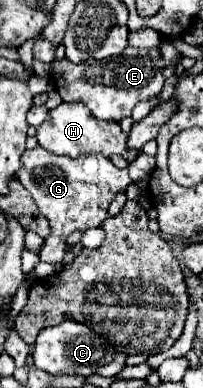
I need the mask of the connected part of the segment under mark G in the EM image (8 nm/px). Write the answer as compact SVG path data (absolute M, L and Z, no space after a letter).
M43 147L27 149L21 157L21 169L17 171L19 181L35 199L39 211L49 219L51 235L39 253L41 261L61 265L65 257L67 237L73 231L87 231L99 227L107 219L107 207L119 191L125 191L131 183L127 169L117 169L111 159L101 155L85 155L79 159L55 155Z

